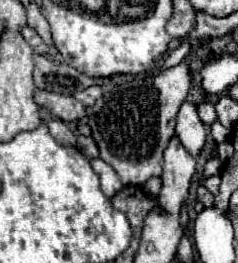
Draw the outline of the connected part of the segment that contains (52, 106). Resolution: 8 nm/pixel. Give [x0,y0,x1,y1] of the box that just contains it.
[34,89,86,123]

